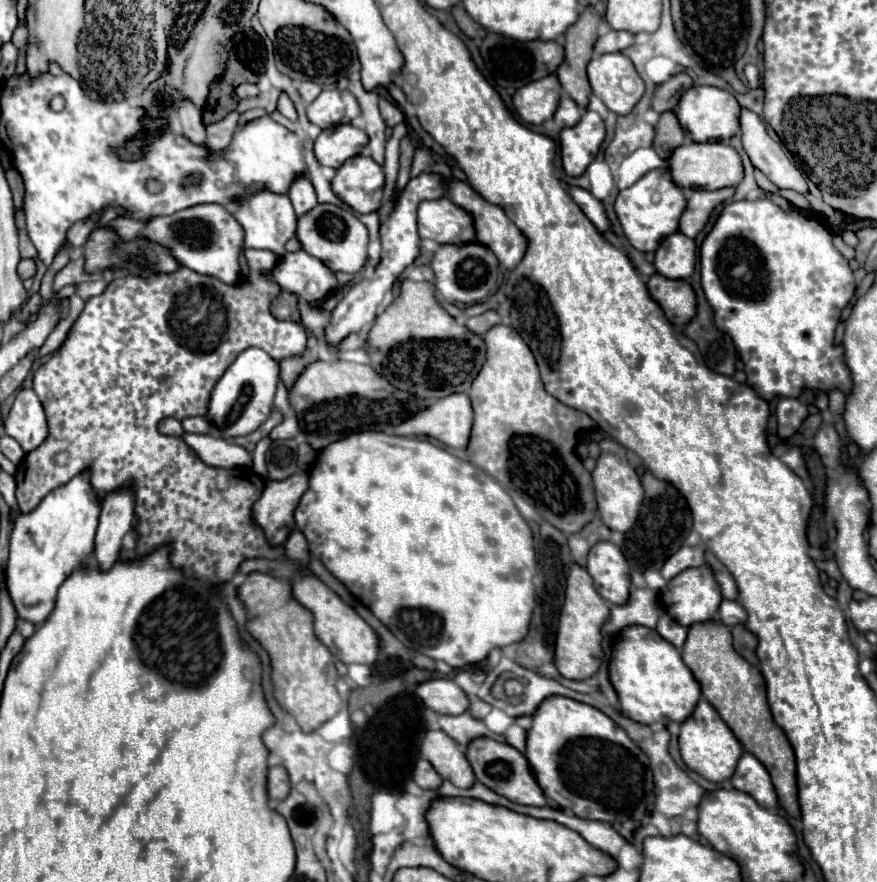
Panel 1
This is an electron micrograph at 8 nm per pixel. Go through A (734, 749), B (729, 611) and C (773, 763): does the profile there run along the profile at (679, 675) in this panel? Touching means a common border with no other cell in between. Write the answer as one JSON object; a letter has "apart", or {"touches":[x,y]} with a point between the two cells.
{"A":{"touches":[693,711]},"B":"apart","C":{"touches":[692,673]}}

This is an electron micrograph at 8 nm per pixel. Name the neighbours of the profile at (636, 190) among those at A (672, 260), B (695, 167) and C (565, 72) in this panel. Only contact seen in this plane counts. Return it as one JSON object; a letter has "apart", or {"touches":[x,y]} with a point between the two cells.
{"A":{"touches":[665,237]},"B":{"touches":[673,179]},"C":"apart"}

